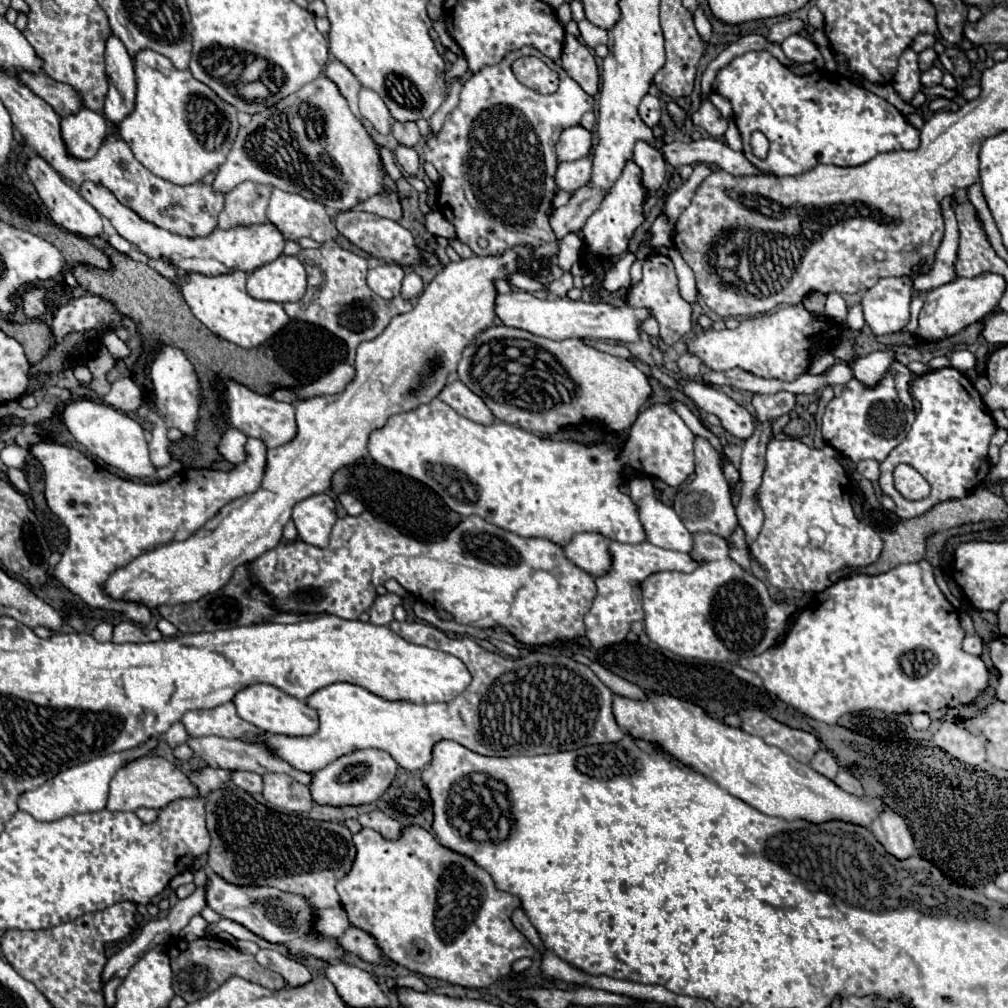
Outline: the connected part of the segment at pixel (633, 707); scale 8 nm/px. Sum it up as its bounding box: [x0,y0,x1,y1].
[613,692,883,828]

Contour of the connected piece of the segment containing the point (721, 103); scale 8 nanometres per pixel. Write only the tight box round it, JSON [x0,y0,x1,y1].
[709,92,733,120]

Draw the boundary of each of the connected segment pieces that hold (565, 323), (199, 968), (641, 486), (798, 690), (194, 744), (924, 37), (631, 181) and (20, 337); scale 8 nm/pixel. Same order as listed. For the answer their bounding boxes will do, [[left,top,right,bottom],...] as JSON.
[[497,292,651,342],[169,938,285,1002],[629,478,693,554],[739,560,989,724],[187,736,309,784],[911,33,936,53],[583,162,645,258],[17,322,53,364]]

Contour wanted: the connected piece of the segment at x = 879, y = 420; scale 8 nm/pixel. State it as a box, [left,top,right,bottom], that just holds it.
[823,362,915,462]

